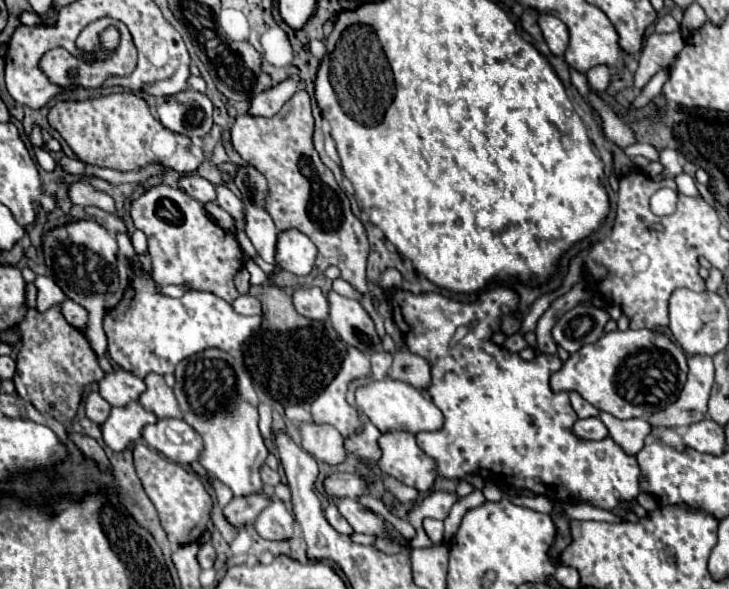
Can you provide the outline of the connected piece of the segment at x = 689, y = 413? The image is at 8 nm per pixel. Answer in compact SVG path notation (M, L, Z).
M689 357L689 377L679 399L665 411L649 417L653 427L687 427L697 423L707 413L707 401L713 387L713 361L711 357Z

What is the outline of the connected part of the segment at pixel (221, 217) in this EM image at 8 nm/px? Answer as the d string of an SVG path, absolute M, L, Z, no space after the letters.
M207 203L205 209L207 209L207 213L209 213L209 215L211 215L223 229L227 229L227 231L231 231L231 233L237 231L235 219L233 219L225 209L221 209L217 203Z

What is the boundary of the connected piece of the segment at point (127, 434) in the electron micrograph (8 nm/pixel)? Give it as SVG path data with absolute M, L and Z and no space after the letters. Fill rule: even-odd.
M131 401L125 407L113 407L107 421L101 425L103 441L113 451L123 451L141 437L143 425L151 421L157 421L155 413L147 411L139 401Z

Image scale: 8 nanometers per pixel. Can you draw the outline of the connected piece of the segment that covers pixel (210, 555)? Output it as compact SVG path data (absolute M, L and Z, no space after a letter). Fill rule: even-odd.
M203 543L199 549L199 565L203 569L211 569L215 563L215 549L211 543Z

